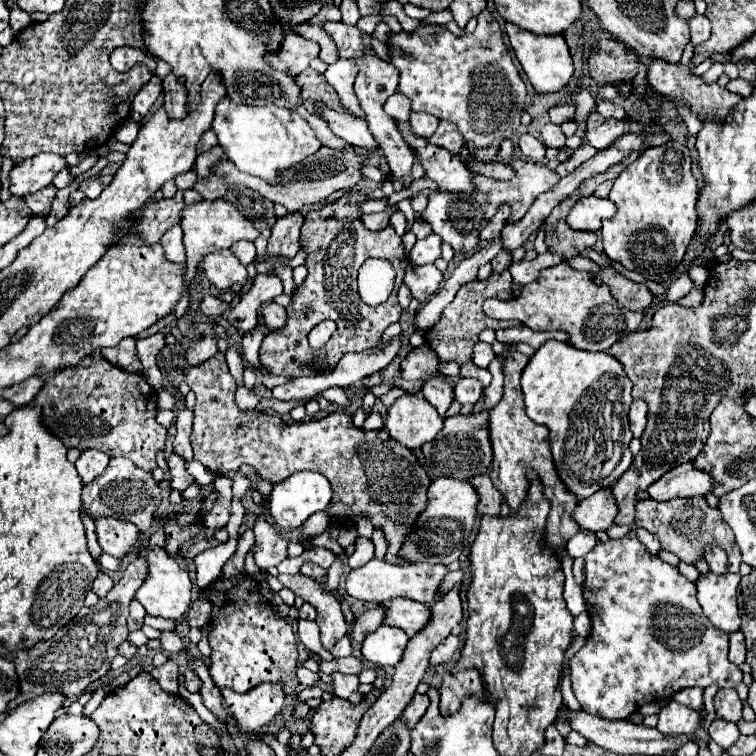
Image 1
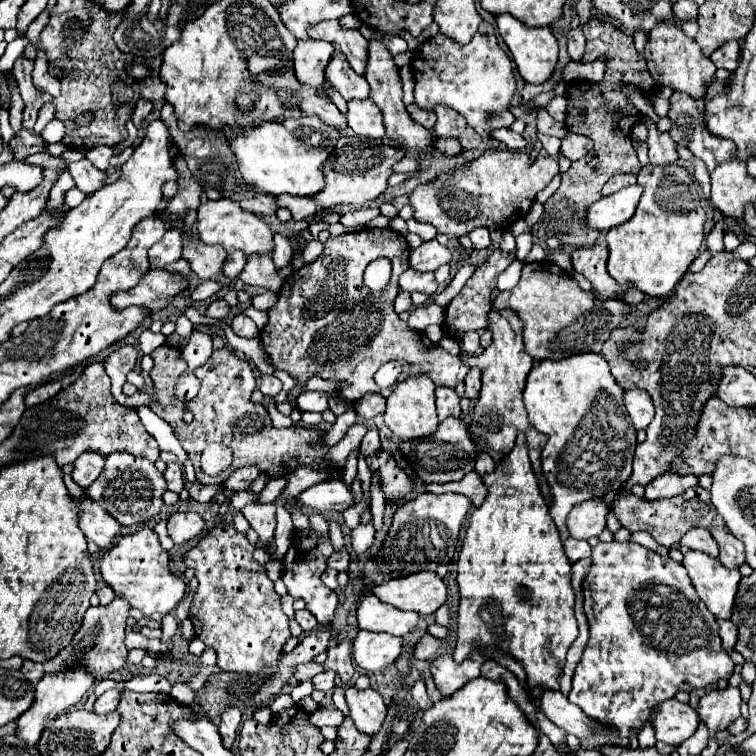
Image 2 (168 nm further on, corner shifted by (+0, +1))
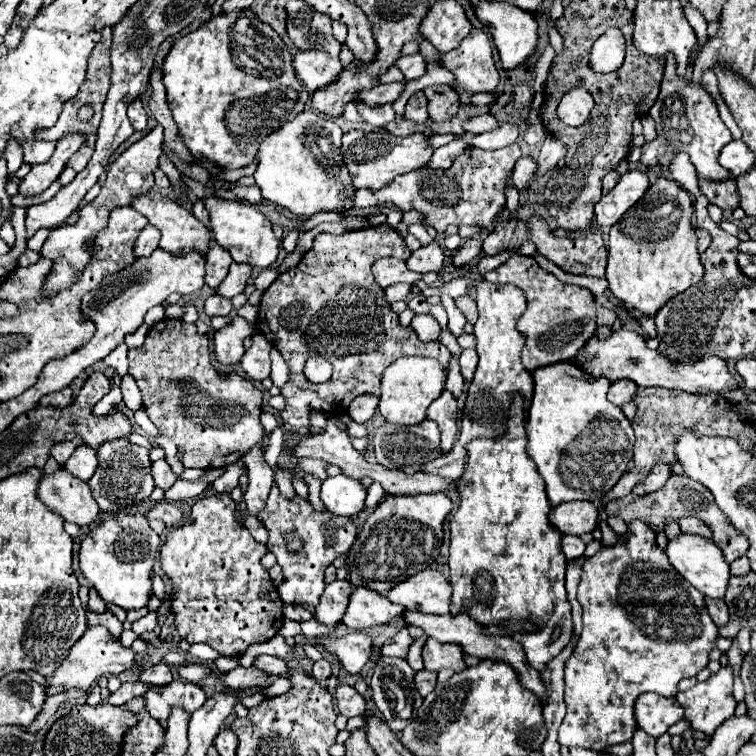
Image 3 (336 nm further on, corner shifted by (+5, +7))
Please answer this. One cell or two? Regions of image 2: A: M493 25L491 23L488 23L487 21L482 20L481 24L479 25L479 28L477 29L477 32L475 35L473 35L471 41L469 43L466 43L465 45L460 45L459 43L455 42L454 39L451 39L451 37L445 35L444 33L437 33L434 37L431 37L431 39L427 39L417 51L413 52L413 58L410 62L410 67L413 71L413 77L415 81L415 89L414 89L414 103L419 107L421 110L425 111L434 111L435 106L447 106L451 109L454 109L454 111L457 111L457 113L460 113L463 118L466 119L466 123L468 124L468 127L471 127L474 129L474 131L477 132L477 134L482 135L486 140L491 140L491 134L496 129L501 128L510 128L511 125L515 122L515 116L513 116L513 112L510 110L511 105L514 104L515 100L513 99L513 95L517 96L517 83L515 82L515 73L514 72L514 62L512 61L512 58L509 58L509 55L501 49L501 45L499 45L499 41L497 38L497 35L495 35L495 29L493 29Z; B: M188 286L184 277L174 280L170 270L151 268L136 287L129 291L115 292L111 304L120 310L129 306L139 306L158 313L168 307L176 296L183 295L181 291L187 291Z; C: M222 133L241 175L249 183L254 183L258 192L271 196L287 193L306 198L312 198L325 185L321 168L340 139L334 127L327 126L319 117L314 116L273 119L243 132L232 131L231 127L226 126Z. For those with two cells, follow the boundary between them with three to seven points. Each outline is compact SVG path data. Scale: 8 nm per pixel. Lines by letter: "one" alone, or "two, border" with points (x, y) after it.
A: one
B: one
C: one

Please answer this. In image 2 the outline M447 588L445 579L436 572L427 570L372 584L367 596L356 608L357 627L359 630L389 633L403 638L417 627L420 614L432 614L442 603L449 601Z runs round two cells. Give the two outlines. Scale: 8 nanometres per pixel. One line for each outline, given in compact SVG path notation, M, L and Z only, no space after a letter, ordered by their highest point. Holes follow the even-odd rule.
M417 571L410 575L385 579L379 584L372 584L369 591L393 607L420 614L432 614L449 601L445 579L433 571Z
M370 591L358 606L356 621L359 630L389 633L401 638L414 631L420 617L420 613L415 611L405 611L383 603Z

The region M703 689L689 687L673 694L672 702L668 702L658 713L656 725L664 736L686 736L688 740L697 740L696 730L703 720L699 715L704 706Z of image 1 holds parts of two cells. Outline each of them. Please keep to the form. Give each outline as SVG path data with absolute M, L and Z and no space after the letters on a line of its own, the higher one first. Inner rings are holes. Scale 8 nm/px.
M689 687L673 694L672 700L695 710L697 713L704 706L703 689L698 687Z
M672 700L661 708L656 725L664 736L686 736L688 740L697 740L696 730L703 720L695 710Z

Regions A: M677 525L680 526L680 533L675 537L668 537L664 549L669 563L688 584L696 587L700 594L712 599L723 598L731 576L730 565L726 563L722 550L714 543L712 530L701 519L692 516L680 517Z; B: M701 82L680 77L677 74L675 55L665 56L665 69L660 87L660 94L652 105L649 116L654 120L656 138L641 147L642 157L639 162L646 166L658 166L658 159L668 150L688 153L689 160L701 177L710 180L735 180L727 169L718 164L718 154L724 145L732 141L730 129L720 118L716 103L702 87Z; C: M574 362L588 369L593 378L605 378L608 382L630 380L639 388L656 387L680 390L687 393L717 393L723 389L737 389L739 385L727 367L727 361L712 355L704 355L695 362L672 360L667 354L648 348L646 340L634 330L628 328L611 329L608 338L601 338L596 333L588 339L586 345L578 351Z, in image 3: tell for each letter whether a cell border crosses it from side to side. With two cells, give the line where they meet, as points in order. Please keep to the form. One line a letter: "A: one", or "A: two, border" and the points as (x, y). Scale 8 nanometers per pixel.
A: two, border (681, 529), (683, 532), (697, 533), (711, 538)
B: one
C: one

